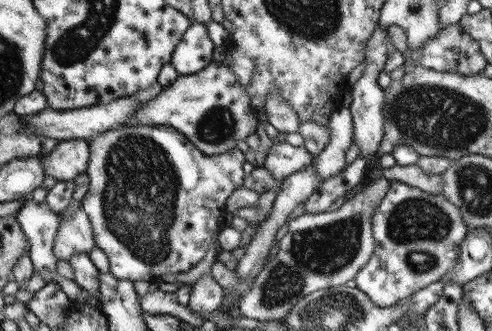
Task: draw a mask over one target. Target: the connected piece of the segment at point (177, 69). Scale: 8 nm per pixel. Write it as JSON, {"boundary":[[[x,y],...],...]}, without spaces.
{"boundary":[[[192,21],[174,47],[167,68],[176,75],[192,75],[213,62],[214,47],[208,39],[206,27]]]}

